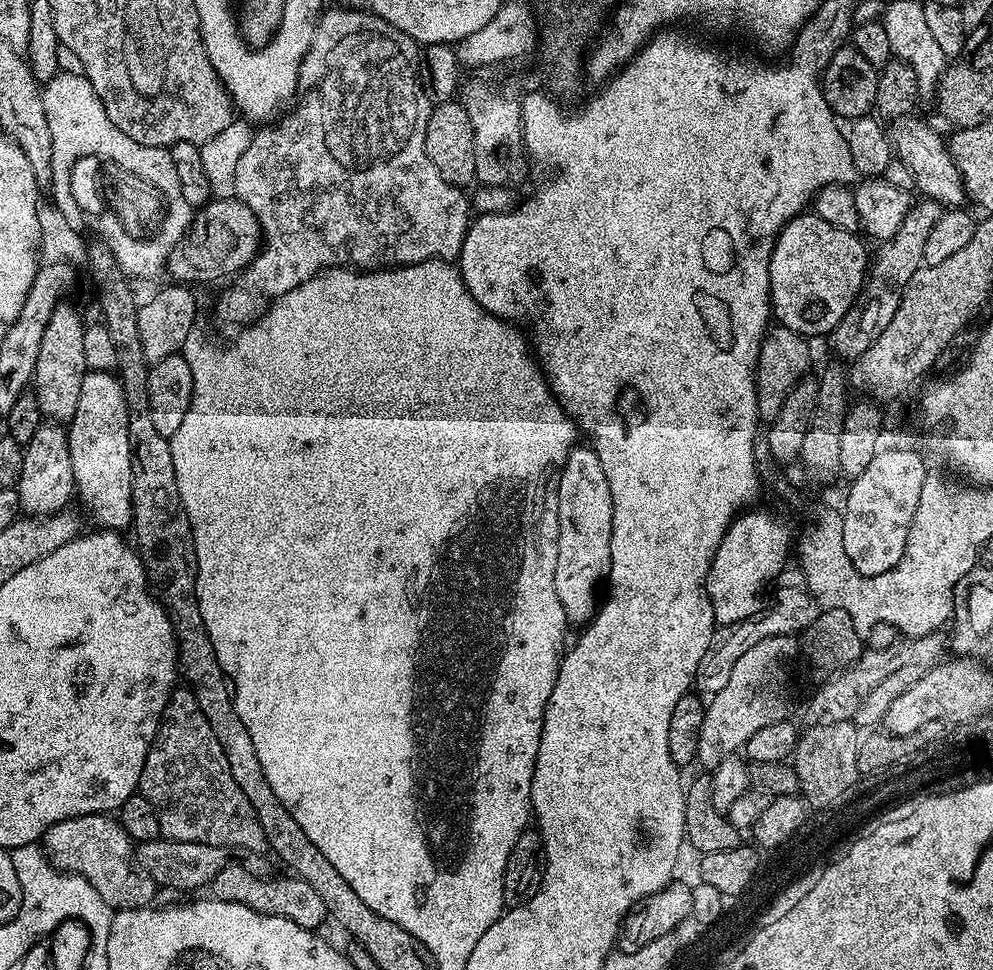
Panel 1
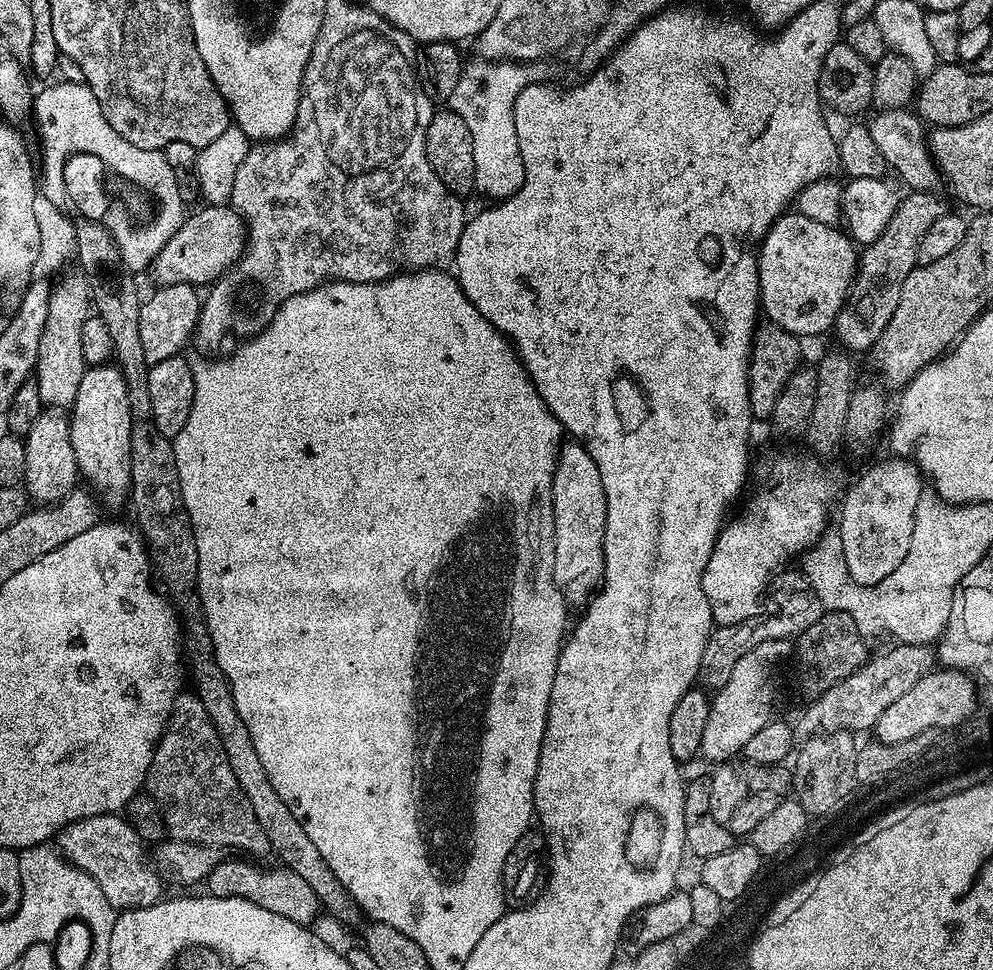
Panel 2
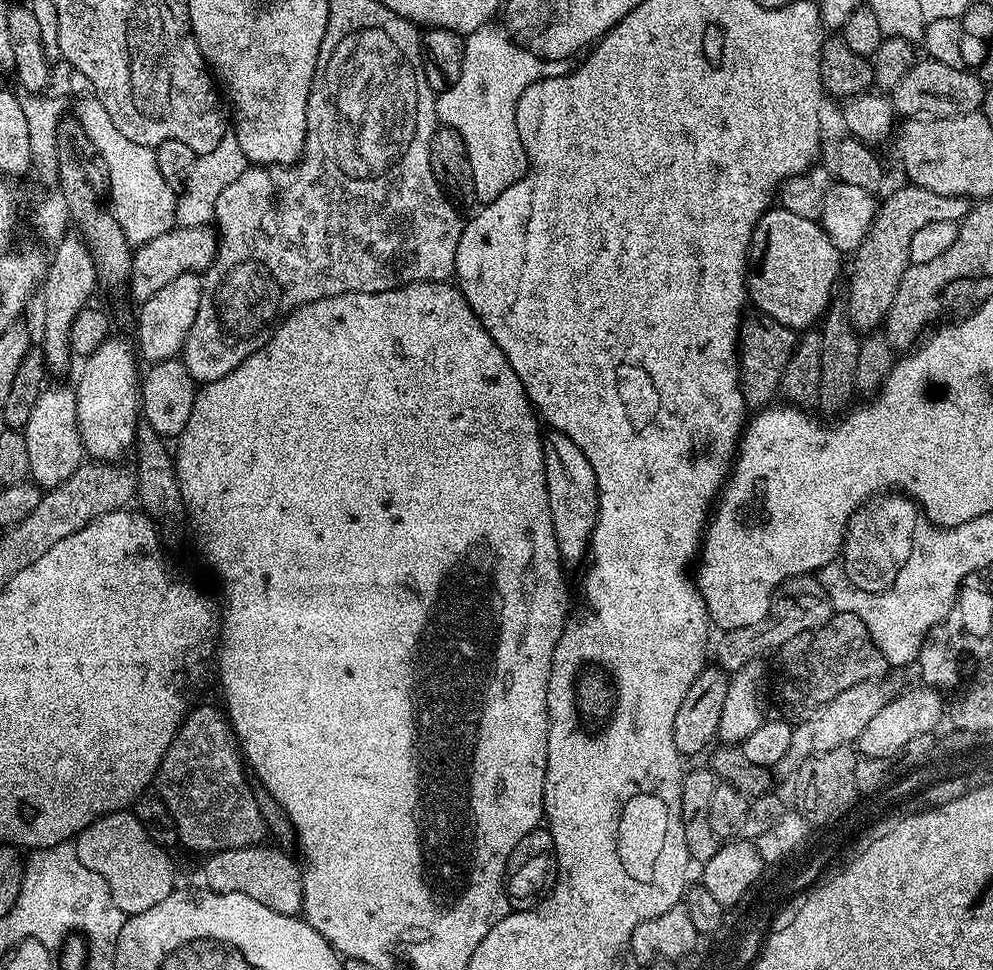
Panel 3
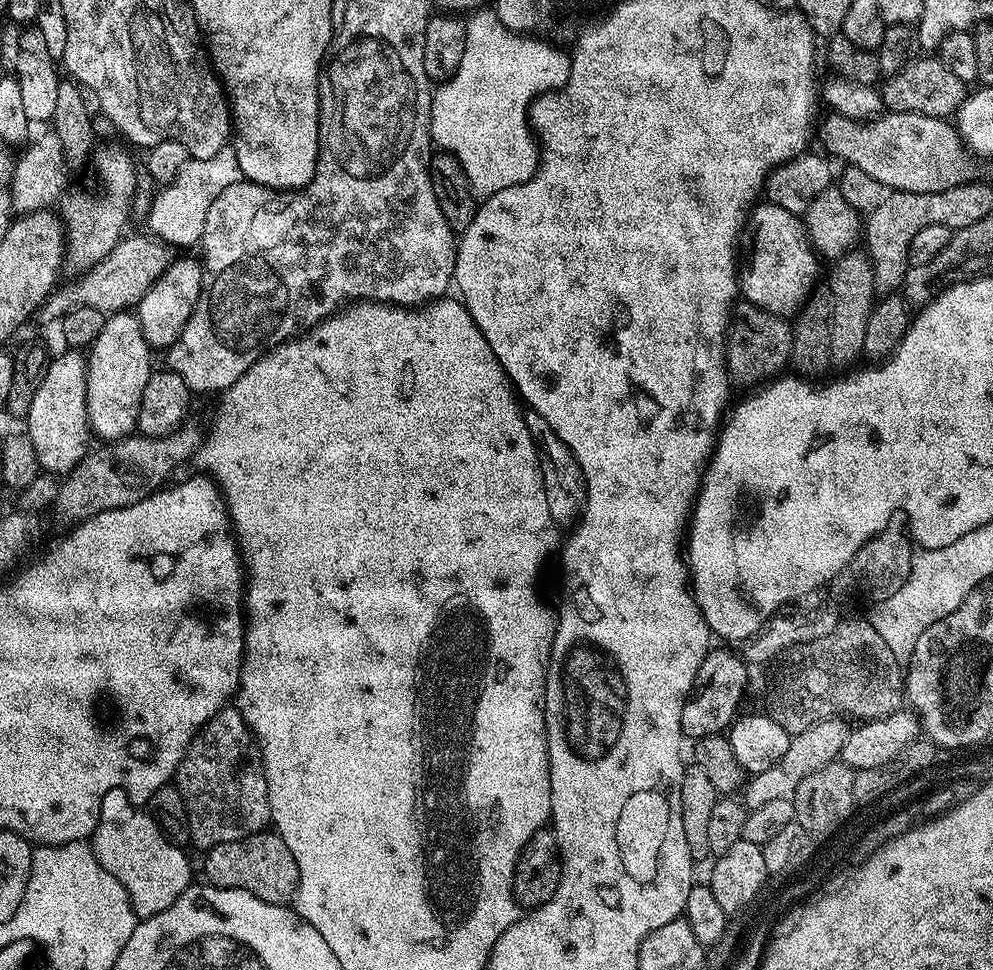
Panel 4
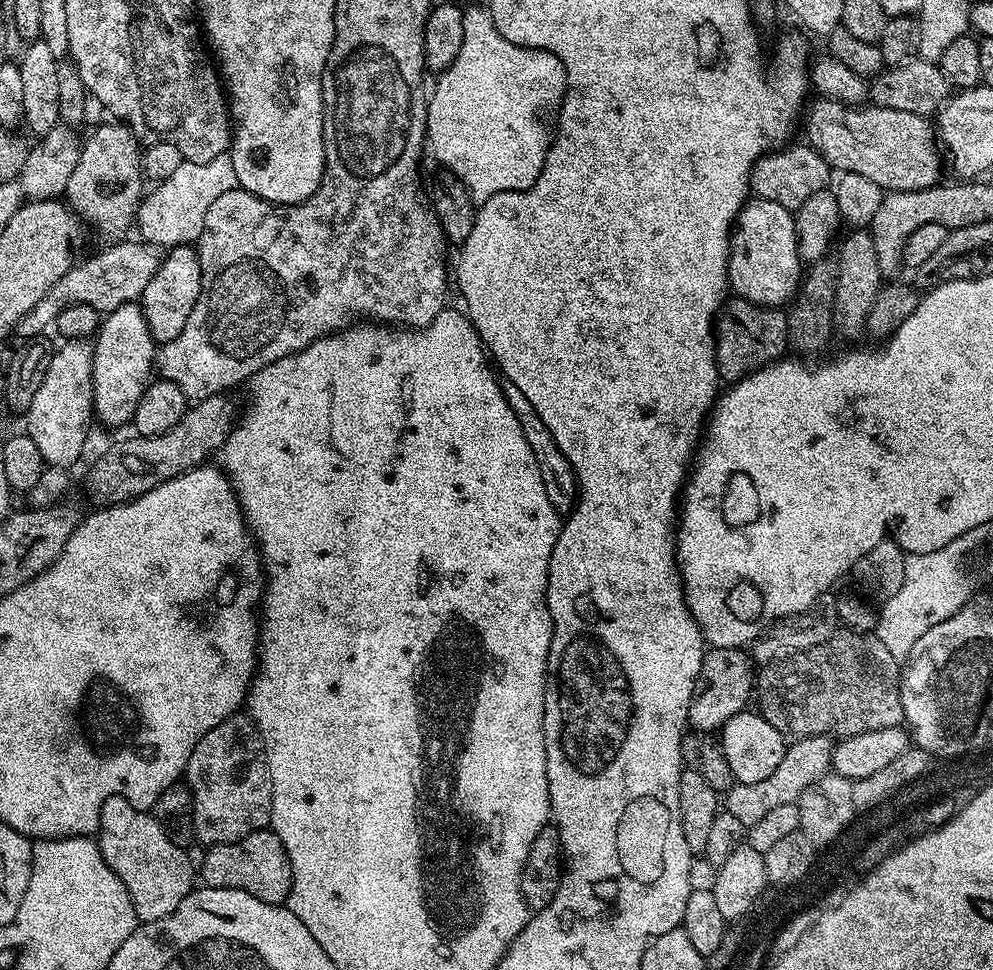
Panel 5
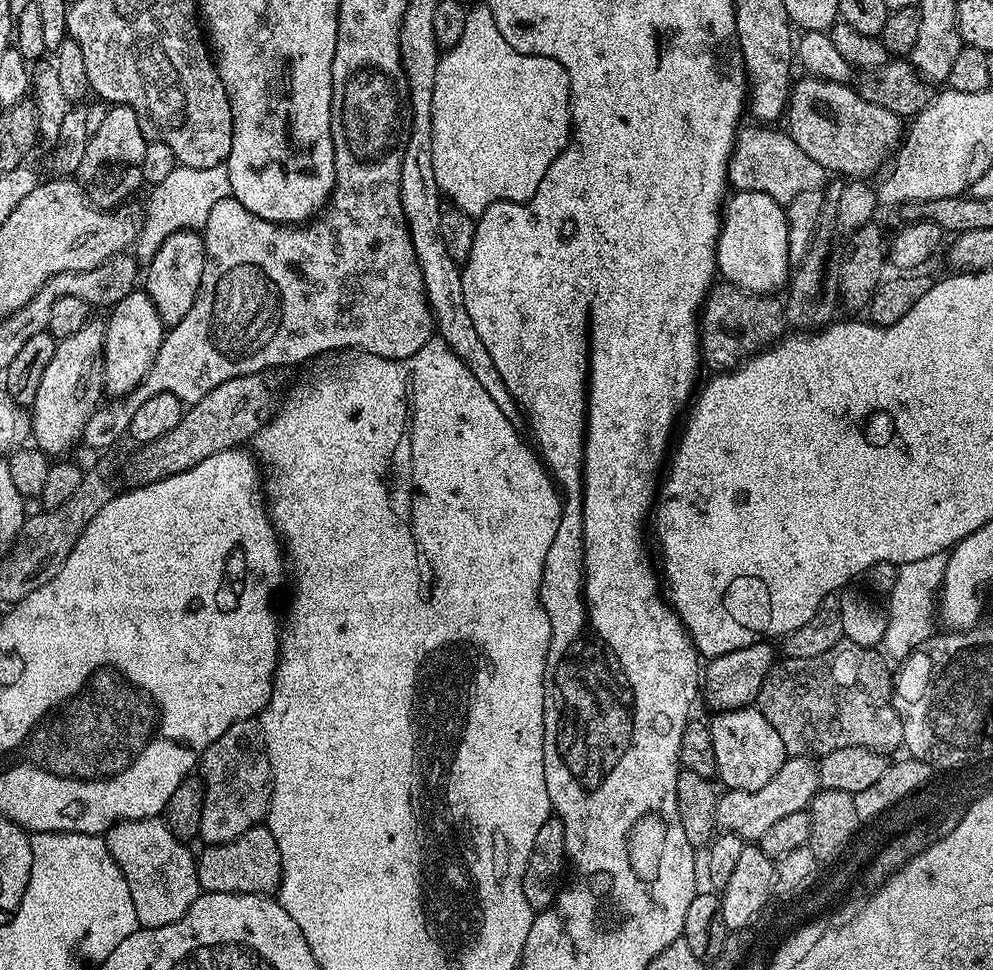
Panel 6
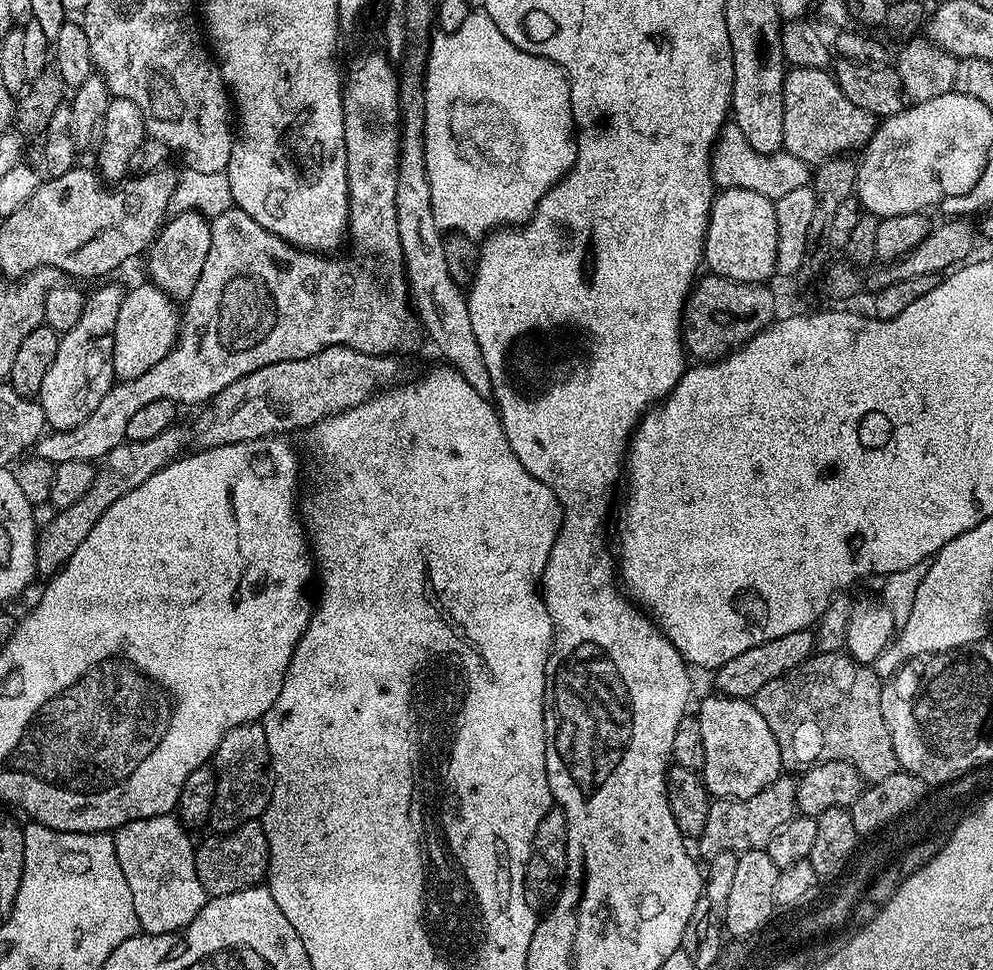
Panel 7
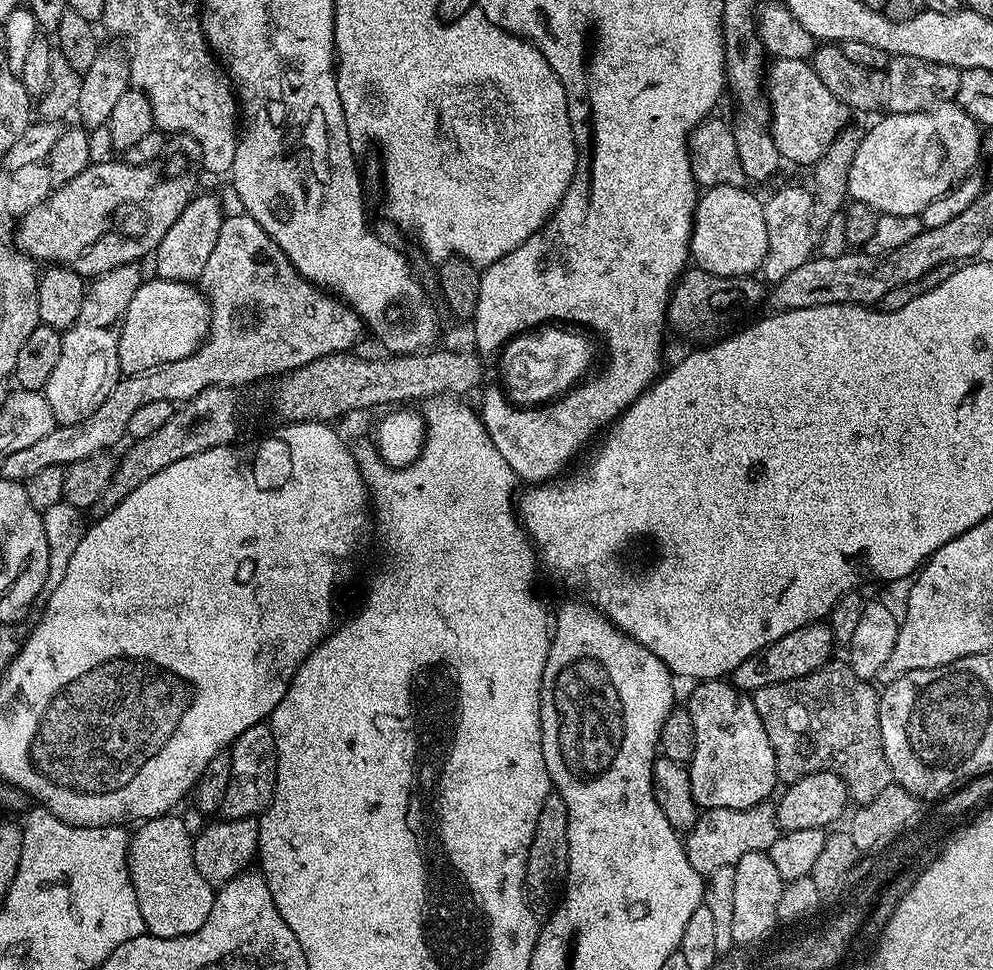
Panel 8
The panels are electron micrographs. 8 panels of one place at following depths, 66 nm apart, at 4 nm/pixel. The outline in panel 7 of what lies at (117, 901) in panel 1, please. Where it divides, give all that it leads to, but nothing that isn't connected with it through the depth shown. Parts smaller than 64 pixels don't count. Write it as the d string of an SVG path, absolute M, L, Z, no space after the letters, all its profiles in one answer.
M175 815L155 816L131 820L115 829L112 841L118 854L118 866L122 866L122 875L126 878L126 886L130 886L130 898L134 898L134 914L138 914L140 932L157 936L181 932L202 910L202 906L210 897L205 892L202 882L198 882L196 869L196 848L190 837L189 829L180 823Z

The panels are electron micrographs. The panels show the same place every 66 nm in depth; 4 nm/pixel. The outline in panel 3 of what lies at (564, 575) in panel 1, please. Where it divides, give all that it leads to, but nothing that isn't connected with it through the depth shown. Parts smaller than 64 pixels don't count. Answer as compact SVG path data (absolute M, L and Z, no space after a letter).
M548 430L543 433L542 439L546 494L550 498L550 518L554 522L560 558L565 565L576 564L590 552L592 527L596 525L598 514L598 484L586 454L582 454L582 450L578 450L566 434Z

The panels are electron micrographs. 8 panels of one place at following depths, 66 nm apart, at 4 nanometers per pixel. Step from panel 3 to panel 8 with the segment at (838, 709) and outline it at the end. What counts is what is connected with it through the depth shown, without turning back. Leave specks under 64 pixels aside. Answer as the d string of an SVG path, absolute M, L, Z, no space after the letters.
M771 803L756 804L753 808L742 810L710 808L697 819L695 827L687 833L688 861L694 866L694 870L707 878L714 870L722 870L722 866L735 866L742 854L768 852L780 835L782 829L776 809Z

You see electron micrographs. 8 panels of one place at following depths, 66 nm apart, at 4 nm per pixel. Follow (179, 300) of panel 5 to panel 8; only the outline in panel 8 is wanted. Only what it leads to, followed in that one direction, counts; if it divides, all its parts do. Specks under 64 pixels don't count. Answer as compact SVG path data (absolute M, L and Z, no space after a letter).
M193 195L182 214L178 214L174 226L166 230L166 238L158 242L154 261L156 260L155 275L159 279L196 282L206 270L206 261L210 259L210 250L214 250L214 242L218 242L218 230L222 230L226 212L220 209L220 204L214 197L200 195Z

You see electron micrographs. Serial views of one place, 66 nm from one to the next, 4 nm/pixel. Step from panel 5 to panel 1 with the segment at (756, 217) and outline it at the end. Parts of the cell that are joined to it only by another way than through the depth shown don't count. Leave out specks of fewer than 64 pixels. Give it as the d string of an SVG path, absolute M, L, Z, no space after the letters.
M801 214L785 224L777 234L768 258L770 312L775 319L776 316L780 319L777 320L779 327L794 330L805 338L824 338L836 329L838 322L842 322L850 306L858 299L864 277L868 275L870 252L864 249L858 236L855 231L831 225L815 214Z

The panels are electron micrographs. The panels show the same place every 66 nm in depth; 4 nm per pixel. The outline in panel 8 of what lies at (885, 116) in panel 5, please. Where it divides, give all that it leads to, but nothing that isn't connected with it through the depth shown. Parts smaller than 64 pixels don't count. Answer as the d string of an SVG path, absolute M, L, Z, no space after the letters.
M798 58L773 59L766 68L766 99L770 109L770 127L774 146L778 146L781 157L792 164L805 164L811 166L817 164L830 150L834 138L843 128L849 127L850 109L844 105L834 94L830 94L829 88L822 83L822 78L814 74L811 63L808 60Z

